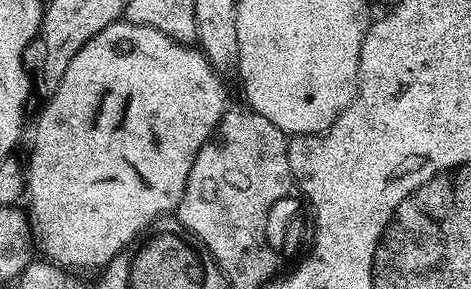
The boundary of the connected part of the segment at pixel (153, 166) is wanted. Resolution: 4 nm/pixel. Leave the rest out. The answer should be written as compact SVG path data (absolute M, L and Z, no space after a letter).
M119 21L108 25L108 29L100 29L100 33L96 33L96 37L92 37L92 41L88 41L88 45L84 45L84 49L76 53L76 57L72 57L68 70L64 73L64 81L60 81L60 89L56 89L56 93L45 100L46 108L38 115L38 124L34 127L34 148L30 151L30 163L28 159L26 172L28 203L30 199L30 207L28 206L30 226L34 232L37 250L41 254L43 251L46 254L43 256L49 262L59 265L108 264L119 252L127 250L151 224L158 221L153 219L160 218L165 211L173 212L177 208L184 195L184 185L192 169L192 161L196 161L202 146L211 142L222 116L228 110L226 93L218 79L221 79L219 74L197 46L177 43L175 39L156 29L129 21Z

